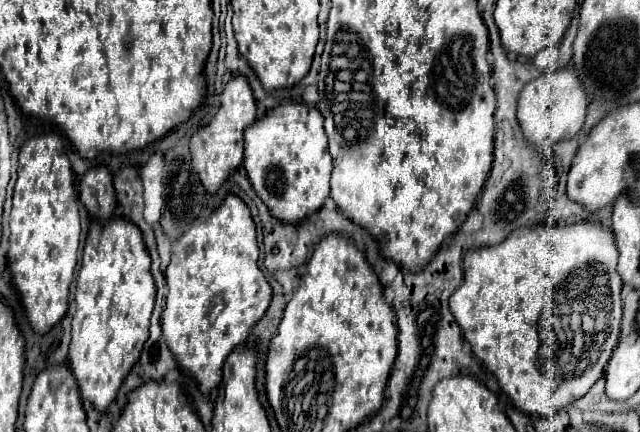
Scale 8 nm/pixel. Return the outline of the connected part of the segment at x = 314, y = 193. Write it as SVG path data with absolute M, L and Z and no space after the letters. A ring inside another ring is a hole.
M285 102L247 126L243 166L257 196L275 218L299 224L317 212L329 196L329 176L333 170L319 110L309 104Z

